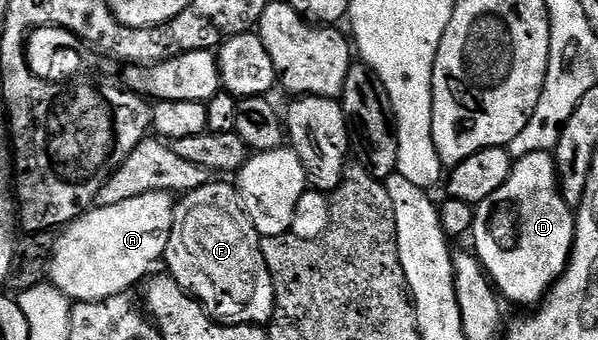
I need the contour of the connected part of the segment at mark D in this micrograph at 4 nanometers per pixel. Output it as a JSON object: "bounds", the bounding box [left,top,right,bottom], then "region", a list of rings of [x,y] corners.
{"bounds":[472,153,575,307],"region":[[[533,153],[517,158],[508,179],[504,179],[504,187],[492,191],[488,199],[476,206],[472,252],[485,269],[495,290],[505,300],[507,297],[518,305],[534,307],[550,292],[551,285],[562,276],[570,261],[570,252],[574,246],[575,216],[575,210],[562,198],[562,191],[558,187],[558,169],[550,153]]]}

